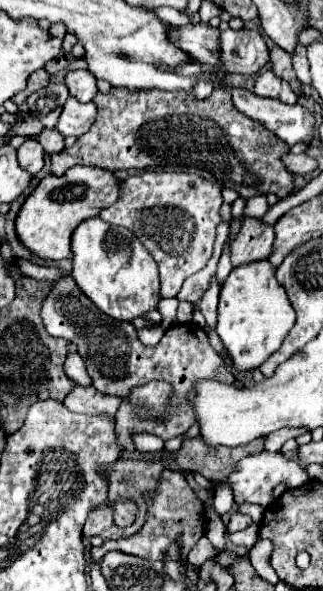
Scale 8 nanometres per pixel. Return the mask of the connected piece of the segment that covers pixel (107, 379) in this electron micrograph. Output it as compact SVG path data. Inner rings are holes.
M62 271L62 275L54 281L48 297L44 299L42 319L46 331L52 337L62 337L78 345L78 353L86 361L92 385L100 393L118 395L124 399L116 413L116 443L118 447L130 453L136 451L132 441L136 433L154 433L166 441L180 433L186 433L196 423L196 411L192 401L198 381L212 379L228 385L236 381L234 375L228 371L224 359L212 349L208 335L202 327L194 323L176 323L164 333L162 341L156 347L146 347L138 341L132 323L110 319L106 313L94 307L94 303L90 303L90 299L80 291L80 287L68 271ZM150 379L166 379L168 383L174 383L176 389L176 396L170 398L168 416L164 417L164 423L156 423L148 417L146 409L134 409L126 400L126 391L130 391L130 387L136 387L138 383L148 383Z

